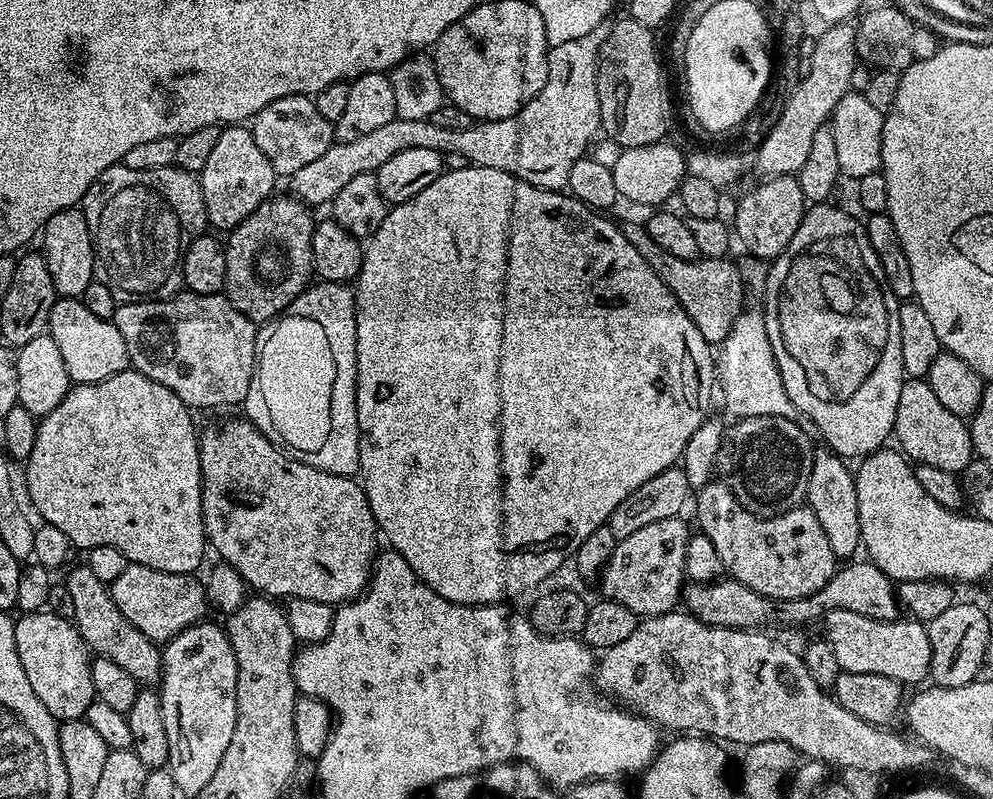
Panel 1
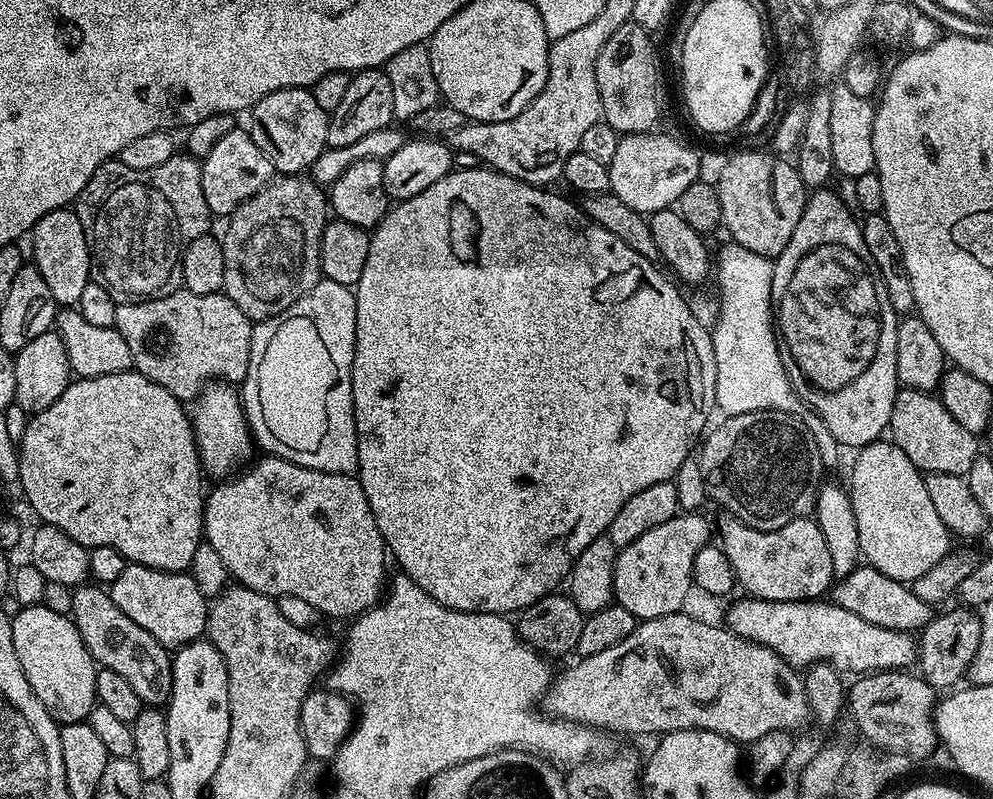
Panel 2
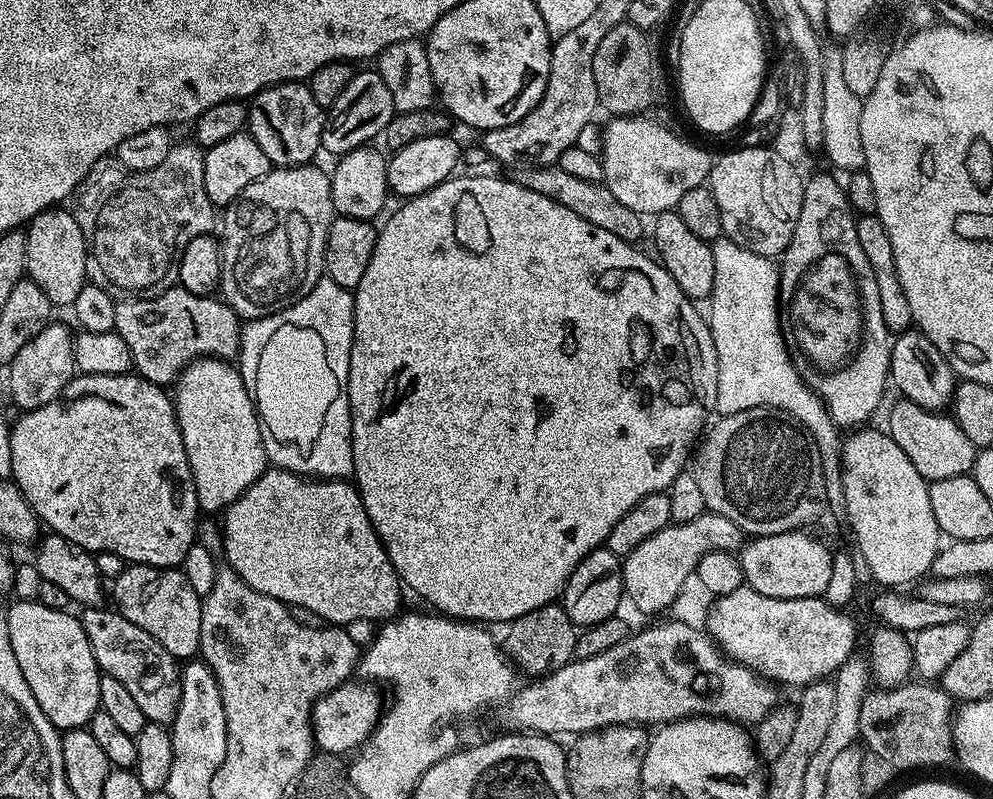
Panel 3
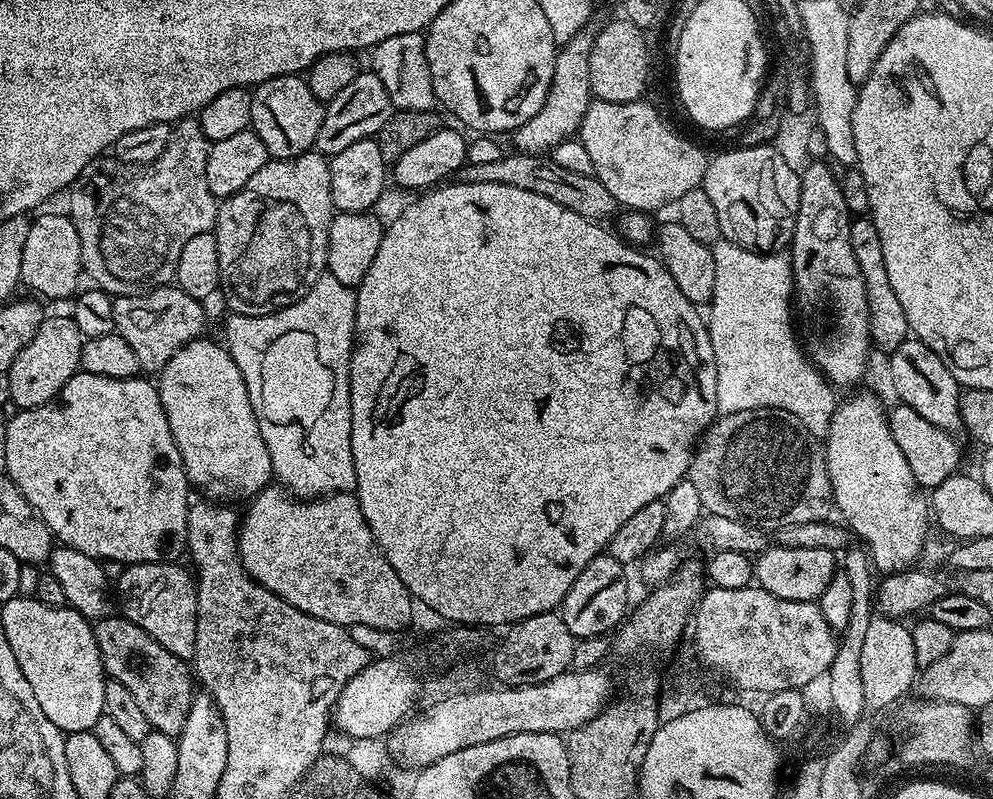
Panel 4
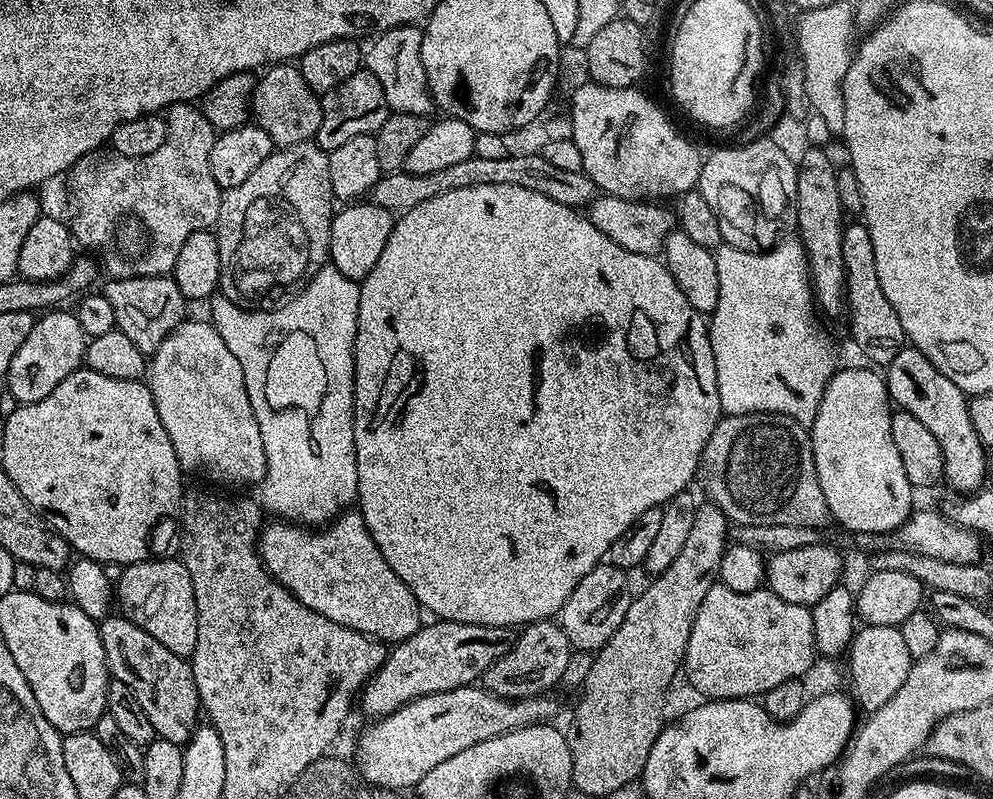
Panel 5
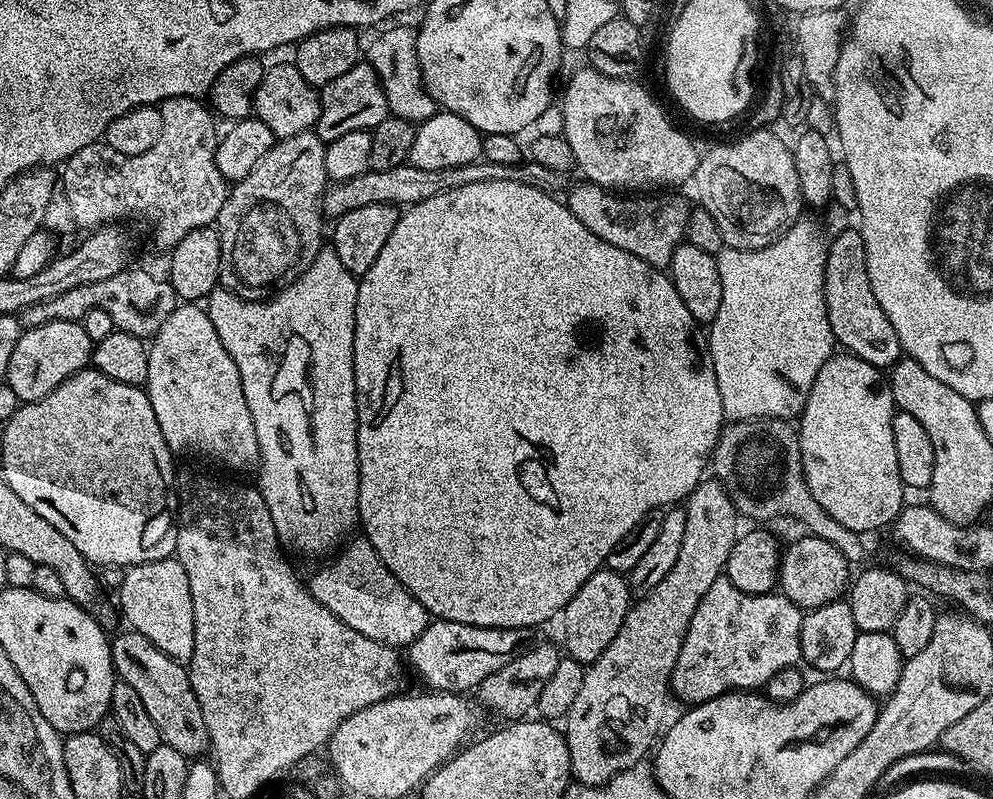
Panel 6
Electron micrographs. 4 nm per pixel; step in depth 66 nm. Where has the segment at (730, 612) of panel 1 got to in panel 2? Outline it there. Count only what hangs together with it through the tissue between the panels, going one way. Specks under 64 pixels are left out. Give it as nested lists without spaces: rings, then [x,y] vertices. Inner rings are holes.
[[[867,562],[861,563],[850,574],[835,581],[830,592],[830,600],[831,603],[842,606],[842,610],[858,614],[862,622],[874,622],[874,626],[909,634],[923,630],[934,615],[933,605],[922,602],[922,598],[918,598],[918,594],[914,594],[905,581],[886,578],[886,574],[882,574]]]

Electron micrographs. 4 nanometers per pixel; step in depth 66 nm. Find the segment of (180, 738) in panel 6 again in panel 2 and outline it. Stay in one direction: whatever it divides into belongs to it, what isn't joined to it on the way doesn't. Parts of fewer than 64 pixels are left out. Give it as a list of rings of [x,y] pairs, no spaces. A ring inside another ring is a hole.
[[[85,582],[72,588],[72,621],[76,624],[86,650],[100,668],[115,670],[121,678],[138,694],[141,705],[167,705],[172,693],[172,656],[169,649],[146,634],[138,622],[133,622],[114,606],[111,595],[103,587],[92,582]]]

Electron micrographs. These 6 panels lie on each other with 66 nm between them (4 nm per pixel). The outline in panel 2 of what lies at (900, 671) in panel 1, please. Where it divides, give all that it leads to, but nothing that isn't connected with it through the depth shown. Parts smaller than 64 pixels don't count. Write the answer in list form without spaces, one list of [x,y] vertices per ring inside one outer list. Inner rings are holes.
[[[743,599],[728,612],[726,624],[730,631],[774,650],[797,670],[823,662],[833,664],[841,674],[871,674],[908,670],[917,663],[918,644],[909,633],[862,622],[858,614],[850,614],[850,610],[842,610],[842,606],[827,599],[794,602]]]

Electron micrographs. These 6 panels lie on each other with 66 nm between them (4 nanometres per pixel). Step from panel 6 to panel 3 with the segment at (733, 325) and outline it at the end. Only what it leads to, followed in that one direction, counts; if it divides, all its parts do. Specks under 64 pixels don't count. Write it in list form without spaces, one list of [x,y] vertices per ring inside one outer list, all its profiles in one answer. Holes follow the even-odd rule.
[[[719,238],[711,242],[714,254],[714,290],[710,297],[712,313],[706,319],[712,330],[712,341],[718,362],[718,390],[716,391],[715,411],[721,417],[751,407],[772,407],[788,411],[810,432],[817,443],[818,454],[821,455],[822,474],[825,478],[825,498],[829,513],[847,517],[846,490],[842,486],[840,473],[840,454],[842,451],[842,432],[836,427],[828,408],[820,400],[820,395],[809,388],[801,376],[788,347],[784,345],[784,336],[780,332],[782,313],[780,311],[780,269],[777,261],[770,256],[759,256],[750,250],[740,248],[727,238]]]

